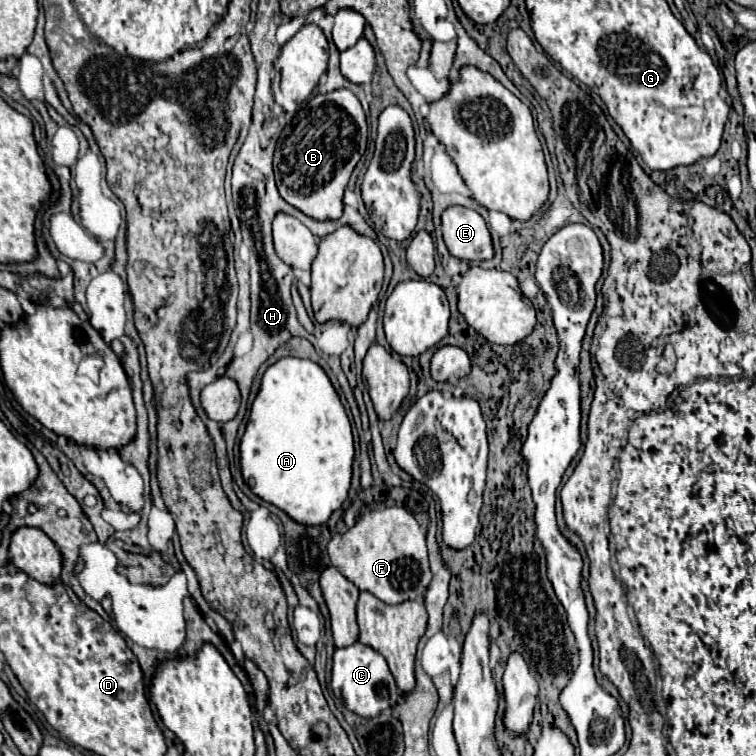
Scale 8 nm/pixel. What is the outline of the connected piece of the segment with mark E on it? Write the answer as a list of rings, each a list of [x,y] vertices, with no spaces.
[[[449,207],[443,217],[443,239],[449,253],[457,259],[493,259],[493,241],[485,219],[467,207]]]

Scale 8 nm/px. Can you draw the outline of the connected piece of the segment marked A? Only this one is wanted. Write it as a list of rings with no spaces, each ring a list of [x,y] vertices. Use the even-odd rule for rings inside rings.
[[[283,357],[265,371],[261,391],[253,401],[239,449],[243,479],[251,487],[251,491],[263,501],[285,511],[293,521],[299,521],[301,525],[325,525],[331,513],[337,511],[347,499],[355,459],[351,423],[327,373],[315,361]]]

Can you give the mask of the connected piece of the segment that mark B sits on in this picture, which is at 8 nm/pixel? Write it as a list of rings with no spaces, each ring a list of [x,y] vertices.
[[[335,89],[329,93],[317,93],[305,103],[301,103],[295,117],[285,125],[277,149],[275,149],[275,181],[281,197],[293,207],[301,209],[305,215],[315,219],[339,219],[343,215],[343,191],[349,183],[349,177],[365,153],[367,145],[367,123],[365,111],[359,99],[349,89]]]

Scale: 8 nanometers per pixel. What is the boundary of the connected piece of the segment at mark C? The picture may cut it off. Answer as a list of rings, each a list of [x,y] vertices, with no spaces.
[[[359,641],[349,647],[335,649],[331,689],[339,699],[343,699],[343,703],[349,711],[353,711],[365,719],[373,719],[381,711],[393,707],[393,703],[397,703],[397,699],[401,695],[391,671],[389,671],[387,661],[375,649],[371,649]]]

